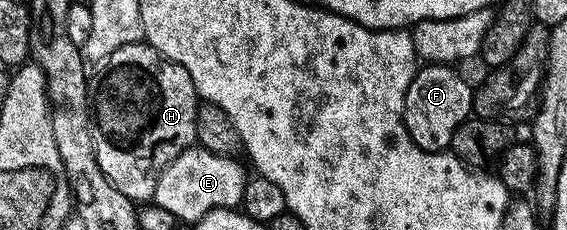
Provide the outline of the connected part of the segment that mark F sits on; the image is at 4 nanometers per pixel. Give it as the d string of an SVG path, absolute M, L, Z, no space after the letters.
M448 64L421 65L402 99L404 127L414 144L431 154L447 151L452 145L454 132L473 113L473 83L468 83L456 70L459 69Z

